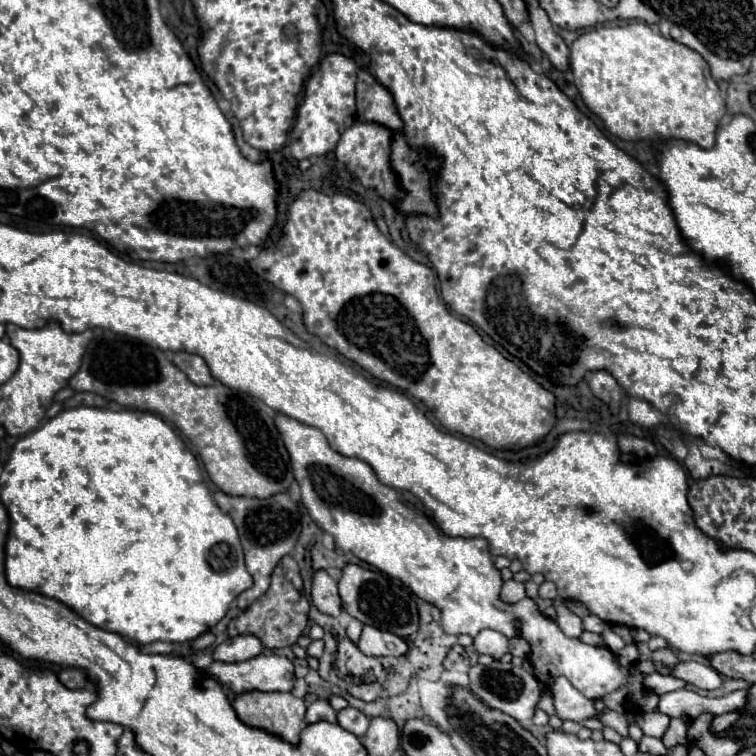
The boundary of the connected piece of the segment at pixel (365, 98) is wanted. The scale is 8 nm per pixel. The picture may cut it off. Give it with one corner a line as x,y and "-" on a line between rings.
368,71
358,73
356,107
358,107
358,121
380,123
392,133
398,133
404,127
394,107
390,91
384,89
380,83
376,83
376,79

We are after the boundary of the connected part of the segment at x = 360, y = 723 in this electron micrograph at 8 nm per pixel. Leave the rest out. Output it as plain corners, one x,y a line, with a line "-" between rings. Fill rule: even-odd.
346,707
338,713
338,725
342,729
354,733
356,737
362,737
368,731
368,723
370,723
368,717
362,711
354,709
354,707

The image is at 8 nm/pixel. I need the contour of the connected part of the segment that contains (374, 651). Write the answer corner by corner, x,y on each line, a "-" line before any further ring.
364,625
362,635
358,639
358,649
366,655
392,655
400,657
406,653
406,641
400,639
398,635
392,635
390,631
380,631
372,625

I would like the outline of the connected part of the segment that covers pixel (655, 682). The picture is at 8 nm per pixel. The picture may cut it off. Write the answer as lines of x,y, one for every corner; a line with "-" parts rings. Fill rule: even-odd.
650,673
648,677
644,677
642,685
658,695
664,695
664,693
670,693
670,691
676,691
680,687
684,687
686,683
672,677
672,675
662,675
662,673

